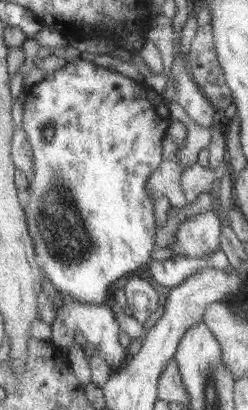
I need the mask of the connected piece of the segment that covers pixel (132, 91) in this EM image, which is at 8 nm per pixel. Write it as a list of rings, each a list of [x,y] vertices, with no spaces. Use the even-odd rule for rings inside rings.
[[[83,59],[68,61],[62,69],[55,70],[52,74],[44,77],[38,84],[30,87],[24,103],[23,131],[27,134],[28,142],[33,154],[34,174],[28,184],[30,200],[26,209],[26,222],[32,235],[35,246],[36,262],[48,280],[54,284],[58,291],[63,292],[68,299],[88,304],[109,304],[111,299],[110,285],[122,276],[128,277],[142,268],[144,263],[152,259],[152,253],[157,251],[156,230],[160,229],[154,219],[154,205],[146,191],[146,182],[163,161],[162,141],[167,134],[168,126],[172,121],[170,108],[160,93],[146,84],[138,84],[134,79],[124,74],[96,65]]]

